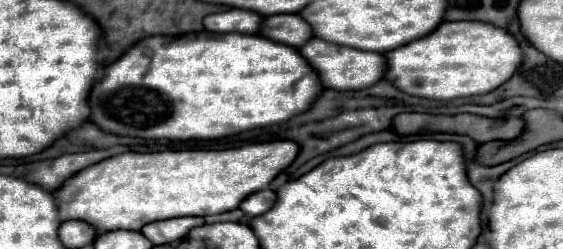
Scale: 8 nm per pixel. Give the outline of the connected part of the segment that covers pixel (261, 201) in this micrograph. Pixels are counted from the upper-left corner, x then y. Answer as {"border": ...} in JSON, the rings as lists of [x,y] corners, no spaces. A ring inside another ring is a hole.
{"border":[[[265,189],[265,191],[253,193],[251,197],[247,197],[247,201],[243,201],[243,205],[239,205],[239,209],[243,209],[251,217],[257,217],[257,215],[269,211],[273,205],[275,205],[275,191]]]}

